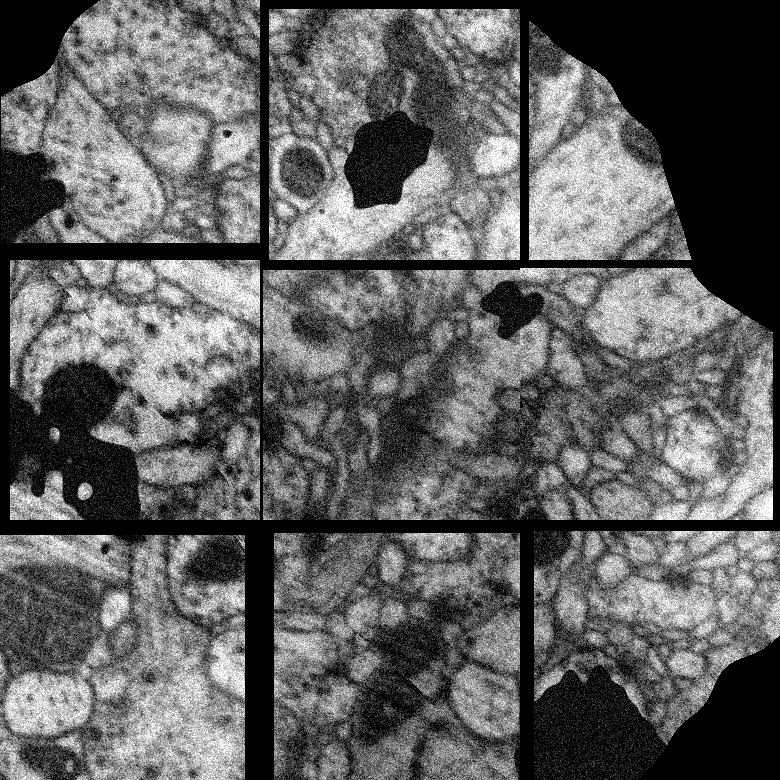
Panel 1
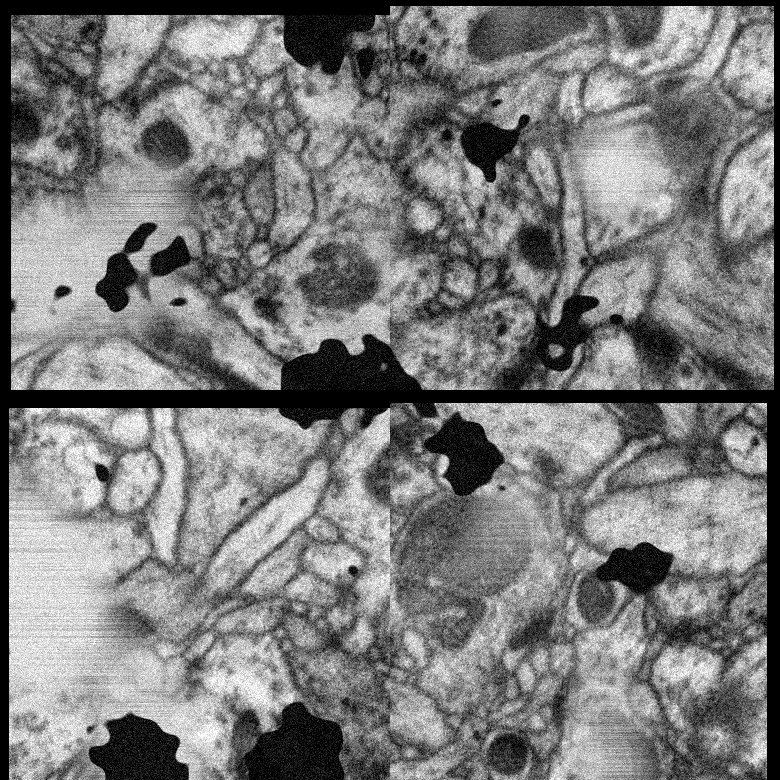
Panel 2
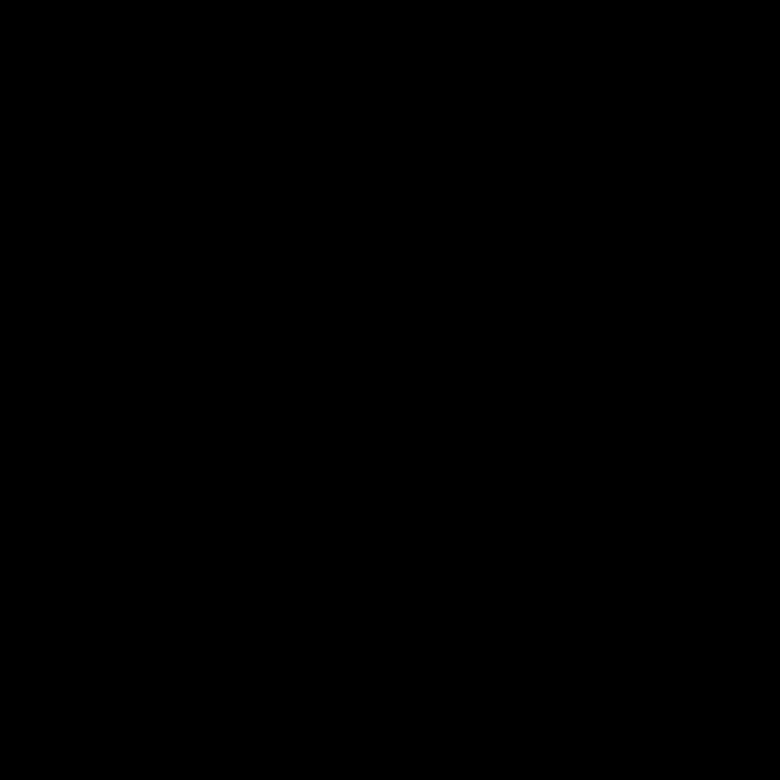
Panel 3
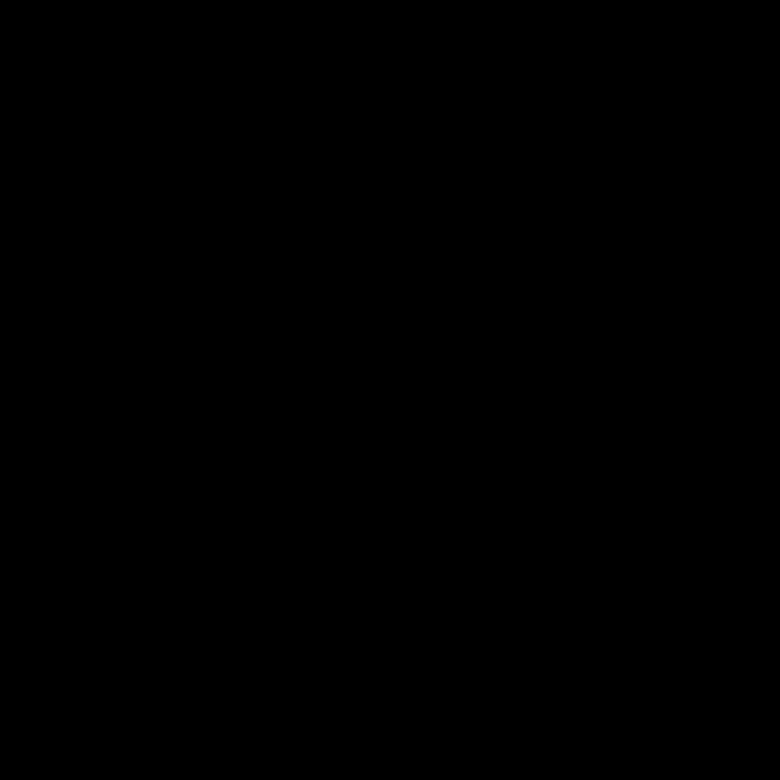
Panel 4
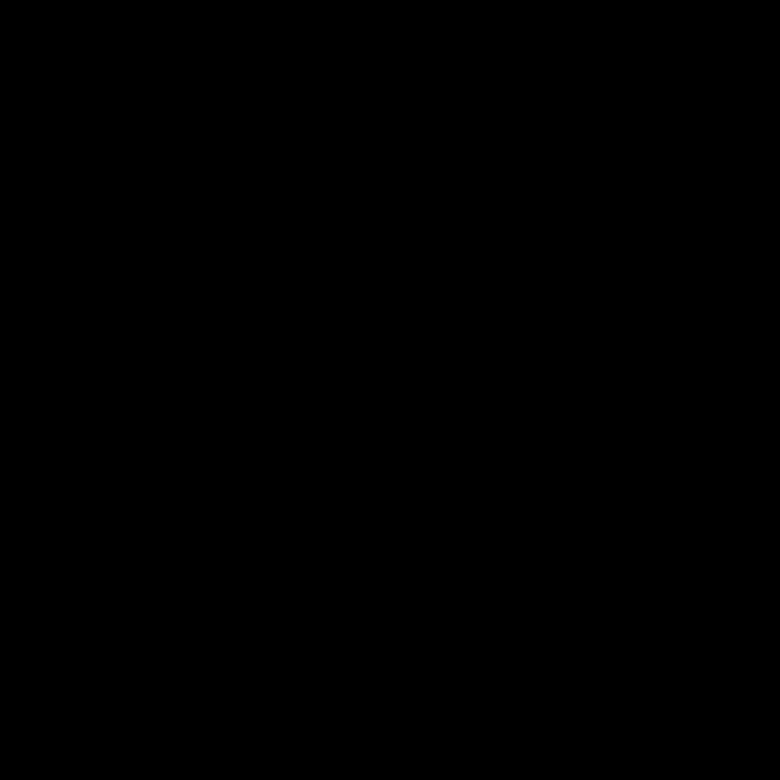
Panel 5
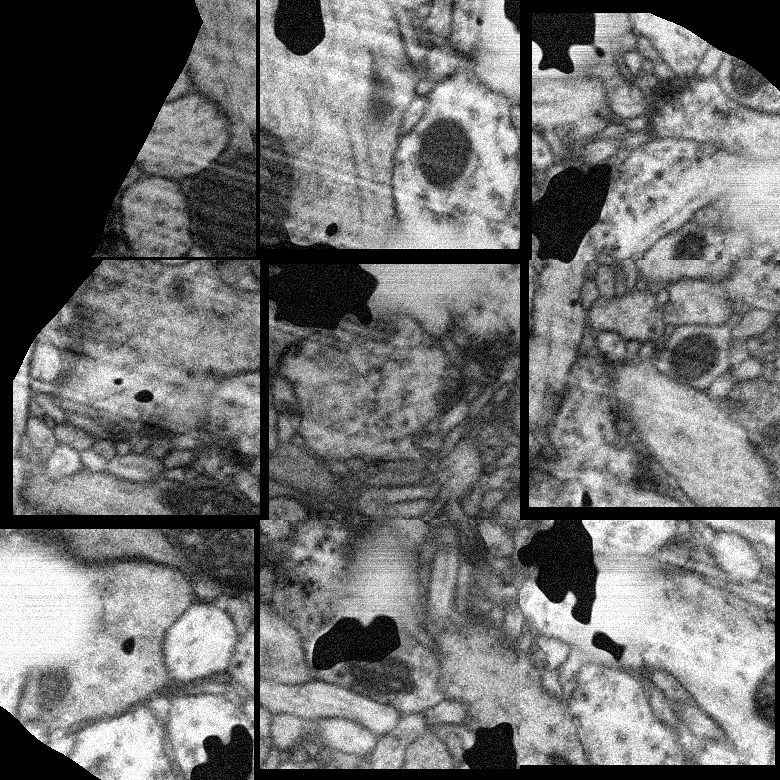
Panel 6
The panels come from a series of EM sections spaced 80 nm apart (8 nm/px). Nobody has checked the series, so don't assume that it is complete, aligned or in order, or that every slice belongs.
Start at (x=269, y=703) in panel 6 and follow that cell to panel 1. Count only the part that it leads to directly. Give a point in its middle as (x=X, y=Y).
(x=568, y=603)

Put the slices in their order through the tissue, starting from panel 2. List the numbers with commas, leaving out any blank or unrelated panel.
2, 1, 6

